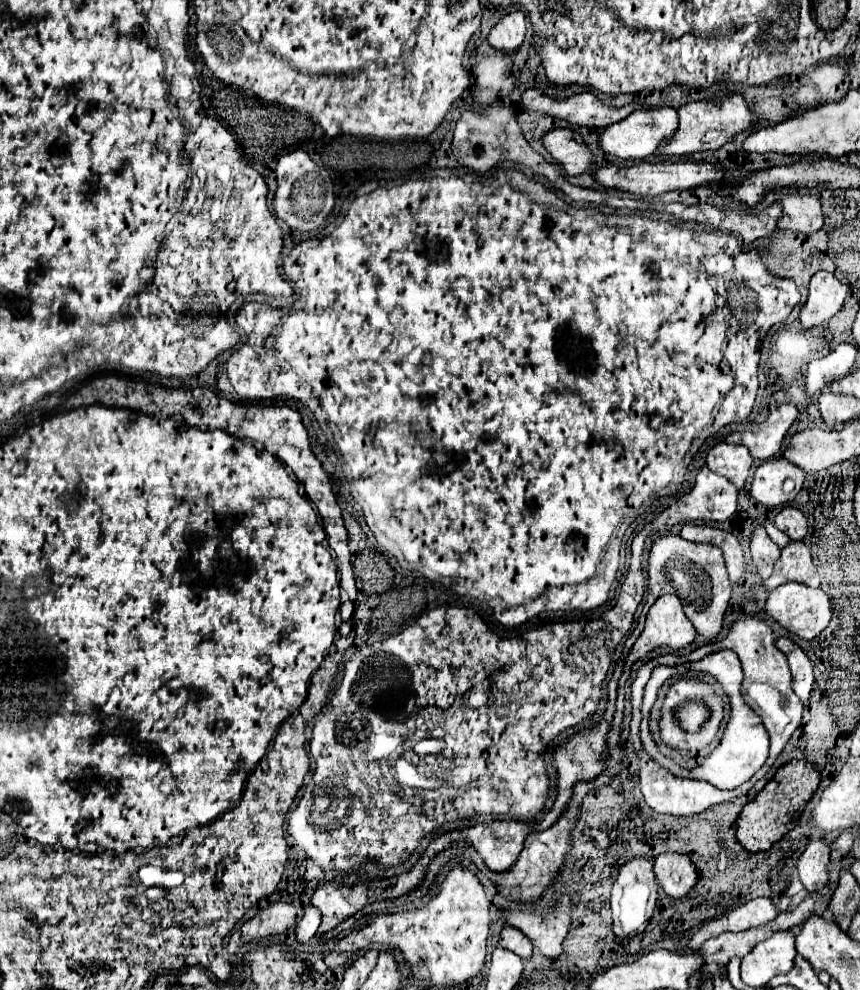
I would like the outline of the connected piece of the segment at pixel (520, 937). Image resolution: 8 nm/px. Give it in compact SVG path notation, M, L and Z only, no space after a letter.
M505 926L501 930L501 936L499 936L499 944L507 950L513 950L515 954L519 954L521 958L529 958L531 952L533 952L533 942L517 928L513 926Z

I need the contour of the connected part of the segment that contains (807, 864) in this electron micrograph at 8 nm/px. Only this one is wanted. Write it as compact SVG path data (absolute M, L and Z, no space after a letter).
M817 838L811 840L805 852L799 856L797 872L803 886L809 892L817 892L829 882L829 874L827 874L829 854L831 854L831 844L825 838Z

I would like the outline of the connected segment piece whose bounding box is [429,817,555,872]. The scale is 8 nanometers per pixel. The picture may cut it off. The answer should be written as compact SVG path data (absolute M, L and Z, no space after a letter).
M542 819L533 824L527 824L527 822L521 822L521 820L493 820L493 822L479 822L475 826L469 826L469 828L461 828L461 830L453 830L453 832L445 832L437 838L431 840L429 848L431 848L431 856L447 846L451 846L451 842L457 842L457 840L467 840L469 844L473 844L477 848L477 852L483 856L485 864L489 866L489 870L493 872L503 872L507 870L515 860L517 860L517 854L521 852L521 846L523 846L523 840L525 840L525 834L529 834L529 830L543 831L550 828L555 822L545 822Z

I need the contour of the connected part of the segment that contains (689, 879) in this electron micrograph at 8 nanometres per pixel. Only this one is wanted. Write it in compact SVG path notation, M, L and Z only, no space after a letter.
M663 852L655 858L653 874L663 892L671 898L683 898L697 880L697 870L685 854Z

